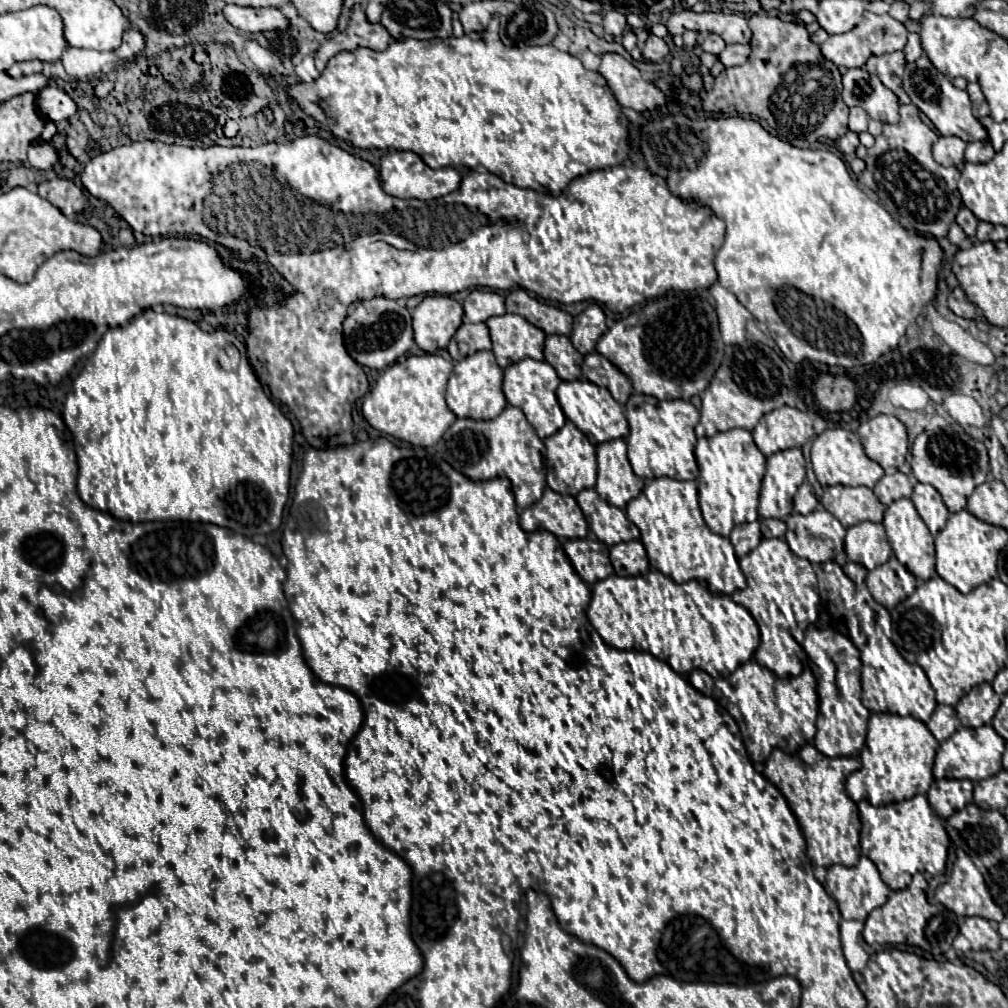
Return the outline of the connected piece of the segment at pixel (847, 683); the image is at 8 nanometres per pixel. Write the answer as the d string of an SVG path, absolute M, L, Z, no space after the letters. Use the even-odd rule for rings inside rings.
M809 627L805 632L802 647L807 655L807 665L812 671L819 699L817 715L817 733L815 733L815 749L827 757L851 757L859 755L863 749L867 733L870 711L861 703L861 659L859 649L841 633L833 629L817 629Z

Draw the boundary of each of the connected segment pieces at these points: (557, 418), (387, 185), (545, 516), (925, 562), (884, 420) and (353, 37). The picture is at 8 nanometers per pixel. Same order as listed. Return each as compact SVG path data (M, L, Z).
M521 359L505 369L503 393L505 393L507 403L513 407L519 407L525 413L527 421L535 427L535 431L541 439L553 435L557 429L561 429L561 425L565 425L565 415L555 397L555 389L559 383L561 383L561 379L557 377L555 369L547 361Z
M389 151L387 155L383 155L379 159L377 169L379 169L379 179L381 179L383 191L387 195L393 195L399 199L431 201L431 199L437 199L437 197L443 197L443 195L455 191L457 185L461 183L461 175L457 169L453 169L453 167L441 167L439 171L431 169L413 151Z
M545 487L541 501L525 509L519 518L525 532L547 530L557 537L577 539L587 535L587 521L571 495L561 495Z
M897 499L885 509L885 519L883 527L887 531L887 539L891 543L891 549L895 557L919 579L931 579L935 577L935 547L933 547L933 537L927 529L927 525L921 521L915 505L909 499Z
M877 415L863 423L857 435L867 457L877 461L883 469L901 467L905 463L909 451L907 429L897 417Z
M353 7L353 17L349 21L349 27L343 33L335 33L331 39L327 39L315 55L315 67L317 71L323 71L327 61L335 57L341 51L355 51L357 47L367 47L373 51L383 51L391 43L391 37L387 29L377 23L369 23L361 7Z

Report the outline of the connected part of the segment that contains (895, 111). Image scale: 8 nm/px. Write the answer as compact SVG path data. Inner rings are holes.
M849 69L843 75L843 101L849 107L861 107L871 119L881 123L899 121L899 101L891 89L881 85L877 75L865 69Z

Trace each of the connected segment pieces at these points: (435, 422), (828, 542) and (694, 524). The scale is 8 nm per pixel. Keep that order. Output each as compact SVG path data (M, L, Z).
M413 355L409 357L409 367L403 363L389 365L379 375L375 387L365 395L361 407L363 417L373 429L387 433L399 441L419 447L435 445L457 419L445 403L445 383L451 369L453 363L441 355Z
M825 509L811 511L809 515L791 513L785 519L787 533L785 539L791 551L811 563L825 563L835 559L843 551L845 529L843 525Z
M671 477L651 479L645 489L627 503L625 513L641 531L641 543L653 569L659 569L677 583L691 579L705 581L713 593L731 595L735 589L745 587L745 575L737 565L729 539L709 531L701 517L695 481L677 481Z

